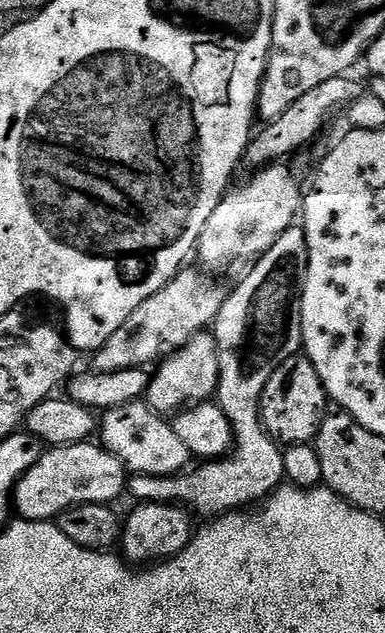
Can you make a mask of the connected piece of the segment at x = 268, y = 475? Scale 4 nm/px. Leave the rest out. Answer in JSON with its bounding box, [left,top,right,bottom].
[126,223,307,519]

